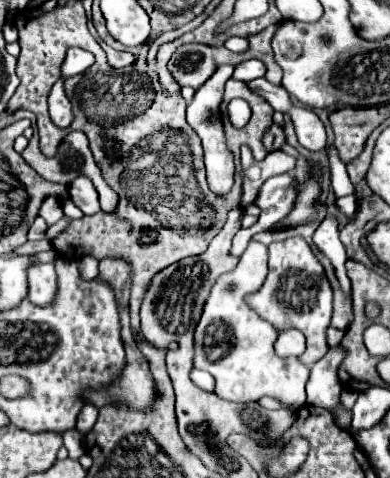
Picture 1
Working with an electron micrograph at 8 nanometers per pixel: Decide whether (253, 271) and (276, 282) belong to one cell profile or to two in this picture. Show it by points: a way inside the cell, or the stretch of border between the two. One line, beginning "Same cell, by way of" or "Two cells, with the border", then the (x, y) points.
Two cells, with the border (267, 245), (269, 272), (266, 282), (263, 283), (260, 290), (255, 291), (255, 294), (247, 295), (247, 301), (262, 318), (268, 321)

